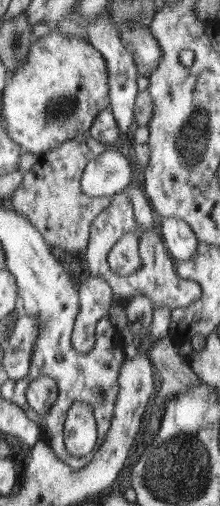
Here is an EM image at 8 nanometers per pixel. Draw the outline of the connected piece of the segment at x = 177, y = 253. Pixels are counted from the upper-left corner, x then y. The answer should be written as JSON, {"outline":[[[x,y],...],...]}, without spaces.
{"outline":[[[163,217],[157,222],[159,233],[165,239],[165,245],[172,257],[178,262],[193,260],[198,253],[199,242],[189,225],[177,217]]]}

